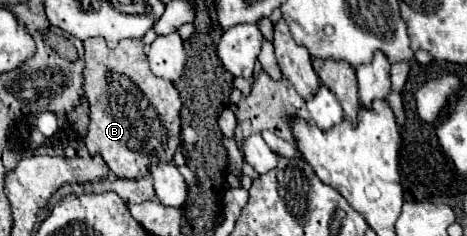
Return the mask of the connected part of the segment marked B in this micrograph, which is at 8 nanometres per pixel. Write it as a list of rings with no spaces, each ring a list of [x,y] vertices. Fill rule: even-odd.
[[[101,36],[83,41],[84,59],[84,98],[90,102],[90,126],[86,148],[92,156],[102,156],[114,176],[134,180],[148,174],[148,166],[160,162],[172,162],[180,148],[180,96],[170,80],[158,78],[148,68],[148,58],[144,54],[142,40],[122,40],[114,50],[106,46]]]

